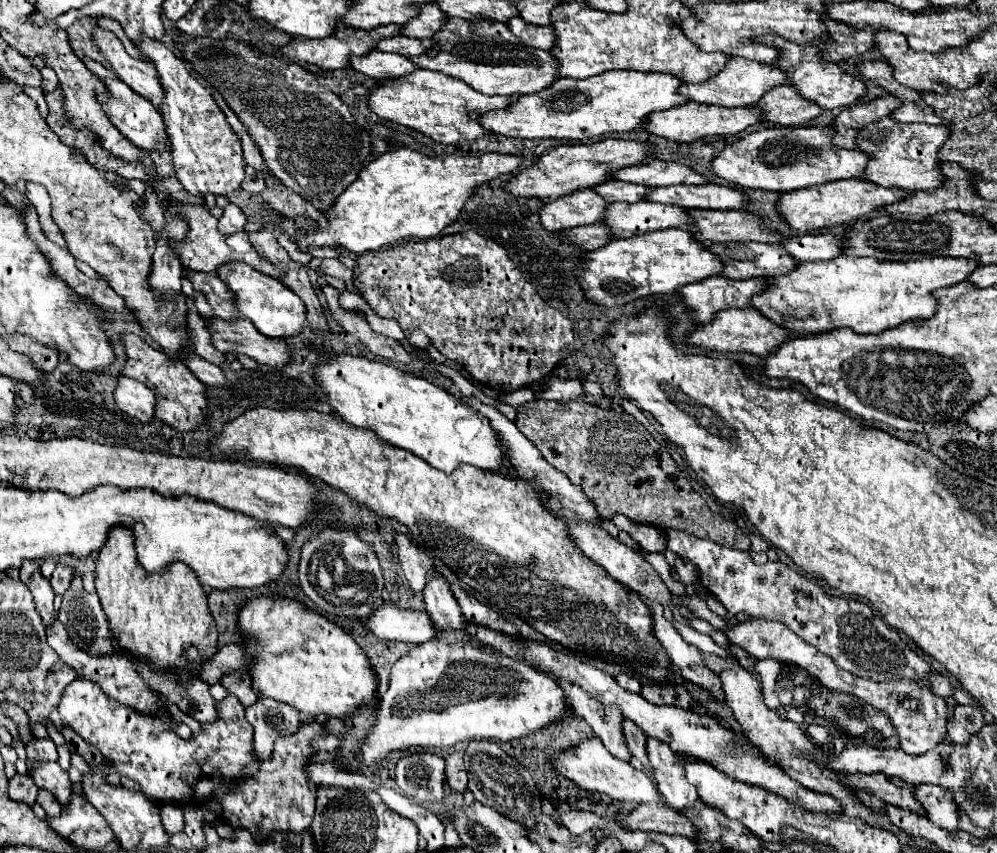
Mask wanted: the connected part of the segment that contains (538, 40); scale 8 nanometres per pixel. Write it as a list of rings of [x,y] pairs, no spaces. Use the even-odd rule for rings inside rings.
[[[514,17],[508,21],[510,31],[526,45],[536,47],[536,49],[550,49],[554,45],[554,29],[552,27],[542,27],[542,25],[532,25],[526,23],[522,17]]]

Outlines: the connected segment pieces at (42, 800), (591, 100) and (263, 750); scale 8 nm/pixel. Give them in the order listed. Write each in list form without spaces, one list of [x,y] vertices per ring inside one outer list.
[[[40,789],[36,801],[42,805],[42,809],[46,811],[48,817],[58,817],[60,811],[62,811],[62,805],[58,803],[58,799],[56,799],[54,795],[50,795],[48,791],[42,791],[42,789]]]
[[[606,71],[588,79],[558,79],[552,87],[534,95],[522,95],[514,105],[502,111],[490,111],[478,121],[500,135],[524,139],[574,139],[600,137],[612,133],[638,131],[650,119],[650,113],[688,103],[678,95],[682,79],[676,75],[658,75],[642,71]]]
[[[258,697],[252,707],[246,707],[246,719],[254,727],[254,751],[260,759],[270,757],[274,741],[294,733],[300,725],[296,709],[268,697]]]

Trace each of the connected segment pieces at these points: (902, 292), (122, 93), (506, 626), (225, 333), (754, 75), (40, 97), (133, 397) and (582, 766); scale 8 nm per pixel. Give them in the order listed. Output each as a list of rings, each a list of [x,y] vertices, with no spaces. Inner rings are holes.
[[[840,255],[830,261],[800,263],[792,273],[770,279],[768,289],[762,295],[754,295],[754,307],[768,319],[794,333],[826,333],[840,327],[848,327],[856,333],[880,333],[906,321],[930,319],[930,315],[934,315],[938,309],[938,299],[932,293],[968,279],[978,267],[980,265],[974,263],[974,259],[922,259],[910,263],[894,263],[870,257]]]
[[[86,57],[82,61],[108,87],[108,93],[98,95],[98,101],[100,101],[102,109],[106,111],[108,119],[114,123],[114,127],[118,127],[118,131],[122,135],[126,135],[126,139],[130,139],[130,143],[134,143],[134,147],[140,147],[142,151],[148,151],[148,153],[152,153],[152,151],[162,153],[166,149],[166,145],[168,145],[168,135],[164,131],[164,121],[162,121],[162,115],[158,113],[158,109],[154,109],[148,99],[144,99],[138,93],[134,93],[112,69],[106,69],[100,63],[96,63],[92,59],[86,59]]]
[[[450,585],[450,589],[452,589],[454,597],[458,599],[458,605],[460,605],[466,621],[472,621],[476,625],[484,625],[488,629],[494,629],[494,631],[500,631],[500,633],[506,633],[506,635],[520,635],[520,631],[508,619],[504,619],[500,613],[496,613],[490,607],[486,607],[484,603],[480,603],[468,591],[464,591],[456,585]]]
[[[214,317],[206,321],[206,327],[212,335],[212,345],[220,353],[244,353],[254,361],[272,367],[282,367],[292,361],[284,339],[266,339],[266,335],[256,331],[250,319],[222,321],[220,317]]]
[[[732,57],[718,75],[696,85],[684,83],[680,87],[680,93],[690,97],[696,103],[710,103],[710,105],[722,105],[722,107],[750,107],[750,105],[756,105],[758,99],[766,95],[766,91],[780,87],[780,85],[786,85],[786,77],[782,75],[782,71],[778,71],[778,67],[770,63],[758,63],[750,59]]]
[[[25,87],[24,92],[28,97],[32,97],[34,101],[38,105],[39,112],[42,113],[42,117],[46,119],[48,117],[48,106],[45,101],[45,94],[41,87],[33,88],[33,87]]]
[[[118,377],[116,387],[114,387],[114,401],[124,413],[128,413],[144,423],[148,423],[154,417],[154,405],[156,405],[154,391],[150,391],[140,381],[134,381],[128,377]]]
[[[586,739],[578,747],[566,751],[562,755],[554,755],[552,763],[558,773],[572,779],[578,787],[582,787],[586,791],[598,791],[598,793],[610,795],[612,799],[618,799],[618,801],[666,805],[662,795],[658,795],[658,789],[656,789],[654,781],[650,779],[650,775],[640,769],[634,769],[628,761],[620,761],[614,755],[610,755],[610,751],[602,745],[600,739]]]

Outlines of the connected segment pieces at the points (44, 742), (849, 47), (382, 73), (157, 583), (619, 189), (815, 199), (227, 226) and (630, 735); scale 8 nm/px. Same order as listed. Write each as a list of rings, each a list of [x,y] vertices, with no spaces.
[[[36,739],[36,743],[26,745],[26,766],[27,774],[30,769],[38,763],[38,761],[58,761],[58,751],[56,751],[56,743],[52,739]]]
[[[826,19],[826,27],[830,27],[830,35],[834,37],[834,43],[824,45],[822,49],[826,49],[824,57],[838,63],[838,61],[848,61],[852,57],[858,57],[862,53],[866,53],[868,49],[874,49],[874,31],[872,27],[864,27],[862,31],[854,31],[850,37],[846,37],[846,33],[840,31],[838,23],[832,23],[830,19]]]
[[[372,51],[366,57],[354,57],[350,59],[352,67],[368,77],[374,77],[378,81],[386,79],[396,79],[402,75],[408,75],[408,71],[416,71],[414,63],[402,55],[394,53],[382,53],[382,51]]]
[[[112,527],[110,535],[106,539],[106,547],[98,553],[96,559],[96,591],[102,601],[102,609],[108,617],[110,629],[116,635],[116,639],[122,643],[126,651],[130,651],[136,659],[148,661],[156,671],[162,669],[180,669],[182,675],[198,673],[198,665],[190,665],[184,657],[184,651],[194,645],[200,651],[202,659],[212,657],[218,651],[218,629],[214,623],[214,617],[208,611],[206,605],[206,591],[198,583],[198,577],[186,563],[170,563],[166,571],[162,573],[150,573],[144,571],[144,567],[138,563],[136,551],[134,551],[134,533],[126,527]]]
[[[606,181],[598,187],[594,187],[594,191],[598,191],[602,197],[606,197],[606,201],[614,203],[614,201],[640,201],[646,197],[646,191],[652,191],[654,187],[646,187],[646,185],[636,185],[636,183],[626,183],[626,181]]]
[[[844,179],[844,181],[798,189],[792,193],[782,193],[780,213],[786,217],[788,225],[796,231],[820,231],[834,227],[838,223],[850,223],[860,217],[866,217],[872,211],[880,211],[886,205],[906,199],[906,195],[910,193],[898,187],[878,187],[876,183],[864,179]]]
[[[230,203],[230,205],[224,209],[224,215],[222,215],[220,221],[218,221],[218,229],[220,229],[220,233],[224,233],[224,235],[232,235],[232,233],[236,233],[236,231],[242,231],[246,223],[248,223],[248,219],[246,219],[246,215],[242,213],[242,209]]]
[[[626,719],[626,723],[622,723],[622,735],[624,735],[624,743],[628,747],[628,751],[644,763],[646,769],[652,769],[648,759],[646,759],[646,749],[644,749],[644,743],[646,743],[646,735],[636,727],[634,721]]]

